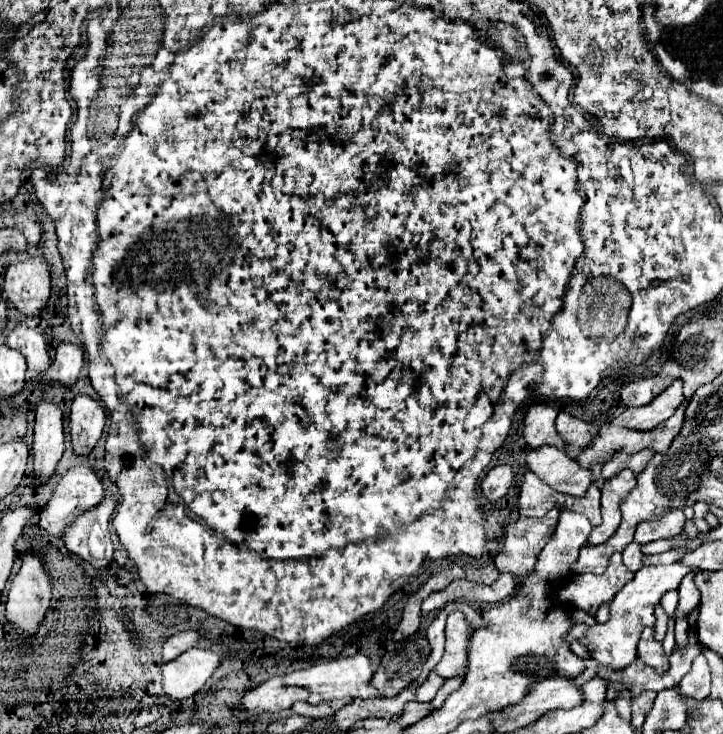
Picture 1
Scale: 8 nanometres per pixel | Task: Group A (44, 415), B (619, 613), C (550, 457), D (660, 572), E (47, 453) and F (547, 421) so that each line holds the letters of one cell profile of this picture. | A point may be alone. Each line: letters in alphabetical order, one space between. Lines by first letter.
A E
B D
C
F

